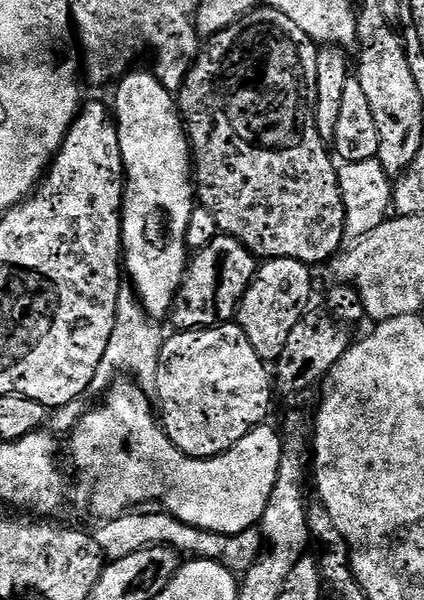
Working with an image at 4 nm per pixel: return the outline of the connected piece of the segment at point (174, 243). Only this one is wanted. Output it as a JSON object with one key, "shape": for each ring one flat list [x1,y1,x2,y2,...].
{"shape":[[129,71,119,77,116,88,114,119,118,142,122,146,122,162,126,173,124,206,120,217,122,268,135,288,140,304,153,318,167,317,176,301,176,291,184,282,184,273,190,263,188,227,194,207,194,156,190,151,186,125,181,117,178,100,162,86,155,71]]}

